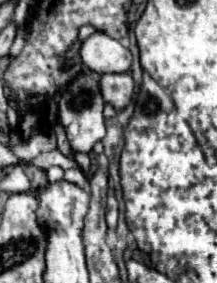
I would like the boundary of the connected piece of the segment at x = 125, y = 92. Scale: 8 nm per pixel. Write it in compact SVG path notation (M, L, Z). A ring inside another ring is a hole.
M102 74L100 76L100 88L102 96L108 104L112 104L116 110L122 110L132 100L134 92L134 80L132 74Z

